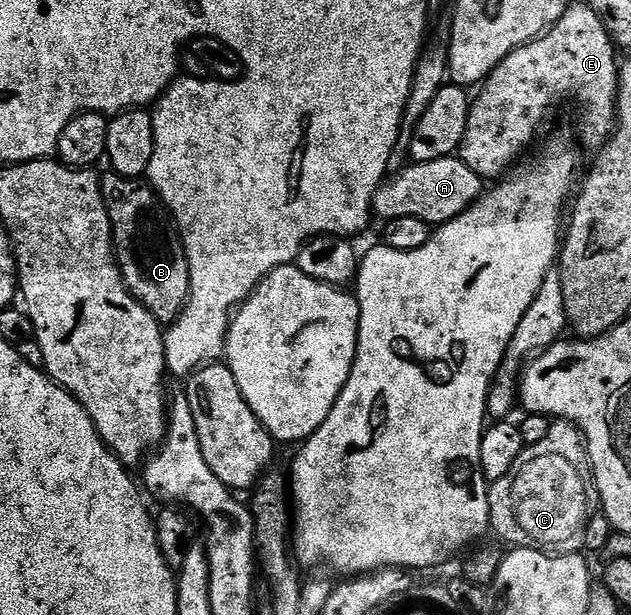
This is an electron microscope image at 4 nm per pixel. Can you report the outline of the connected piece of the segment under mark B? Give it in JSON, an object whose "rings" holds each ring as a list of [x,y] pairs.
{"rings":[[[115,173],[105,174],[100,181],[100,192],[110,217],[112,226],[112,254],[116,256],[116,268],[128,292],[136,298],[162,325],[170,325],[180,316],[180,310],[188,299],[188,262],[184,256],[184,247],[179,234],[152,188],[152,184],[143,178],[127,179]]]}

